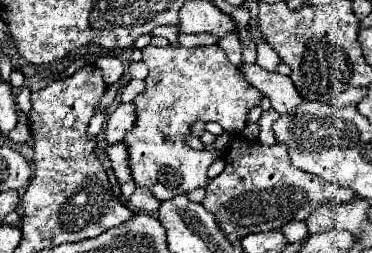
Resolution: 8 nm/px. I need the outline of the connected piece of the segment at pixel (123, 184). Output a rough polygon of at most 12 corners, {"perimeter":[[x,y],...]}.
{"perimeter":[[124,144],[106,148],[108,160],[120,184],[122,196],[128,200],[136,190]]}

